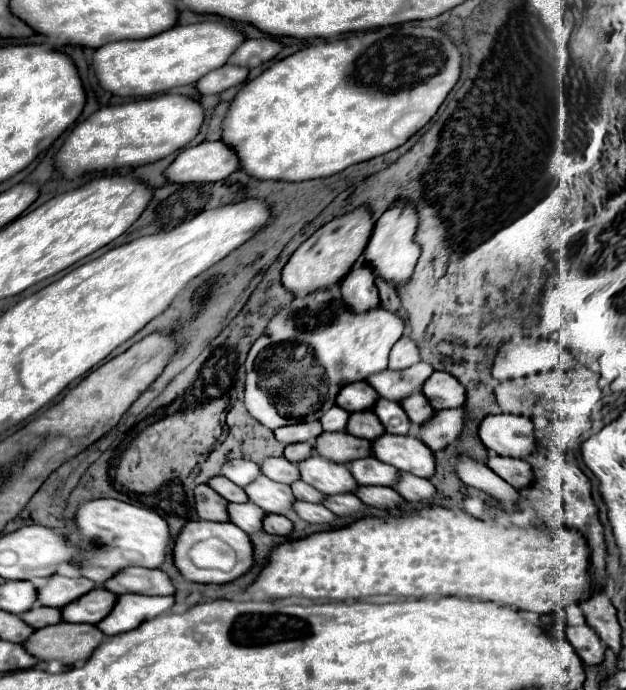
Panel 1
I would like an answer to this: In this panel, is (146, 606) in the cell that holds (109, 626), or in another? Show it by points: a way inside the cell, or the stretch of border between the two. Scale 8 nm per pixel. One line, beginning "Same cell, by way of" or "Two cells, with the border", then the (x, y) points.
Same cell, by way of (115, 626)

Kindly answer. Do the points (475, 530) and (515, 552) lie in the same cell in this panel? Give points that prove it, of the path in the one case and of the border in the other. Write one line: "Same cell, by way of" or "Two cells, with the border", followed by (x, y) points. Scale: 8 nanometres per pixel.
Same cell, by way of (495, 540)

